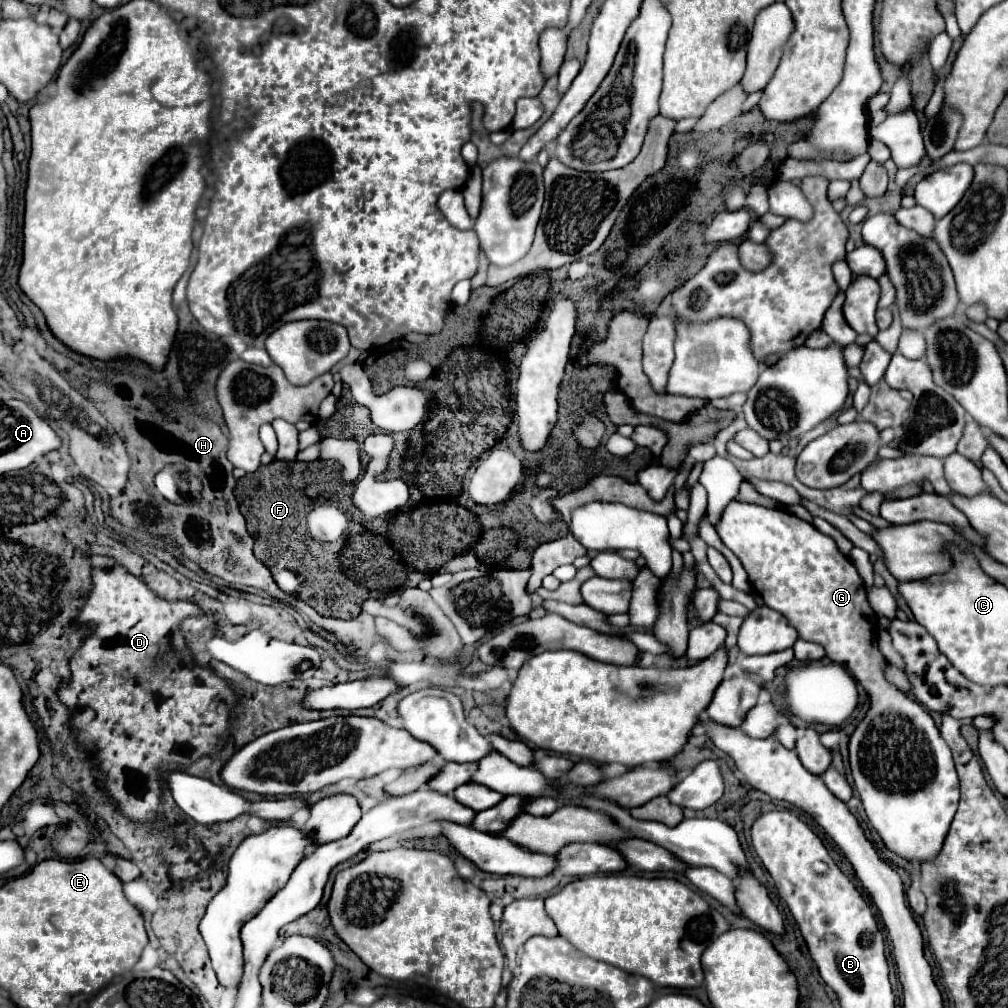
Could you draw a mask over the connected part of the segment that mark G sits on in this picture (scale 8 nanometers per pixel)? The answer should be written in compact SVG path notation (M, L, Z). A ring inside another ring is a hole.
M732 500L726 506L716 530L722 542L740 558L752 588L764 598L766 606L786 616L802 640L824 646L826 656L832 662L842 664L868 692L870 710L850 738L852 778L864 804L868 822L880 834L886 848L900 858L916 862L934 860L942 850L942 842L958 808L958 774L952 762L952 752L942 740L932 716L914 698L900 692L884 678L886 658L880 654L876 642L876 614L866 600L864 582L856 566L838 550L830 536L780 508L764 508L758 504L742 504Z

